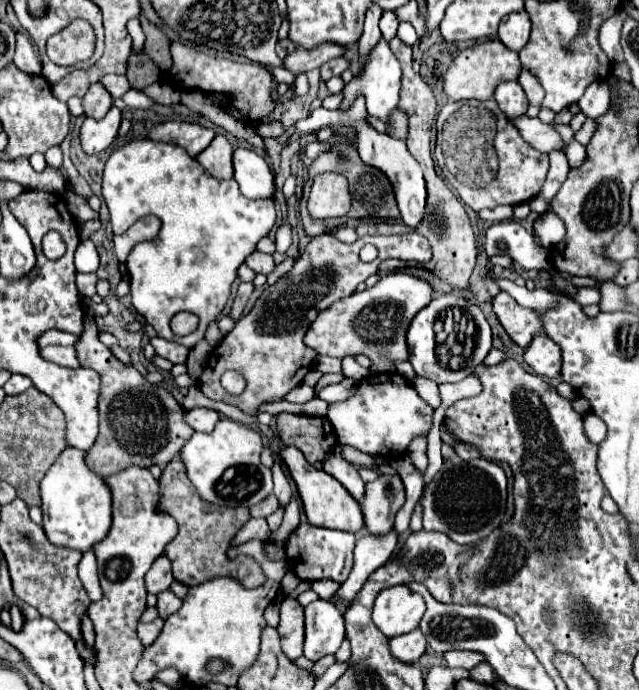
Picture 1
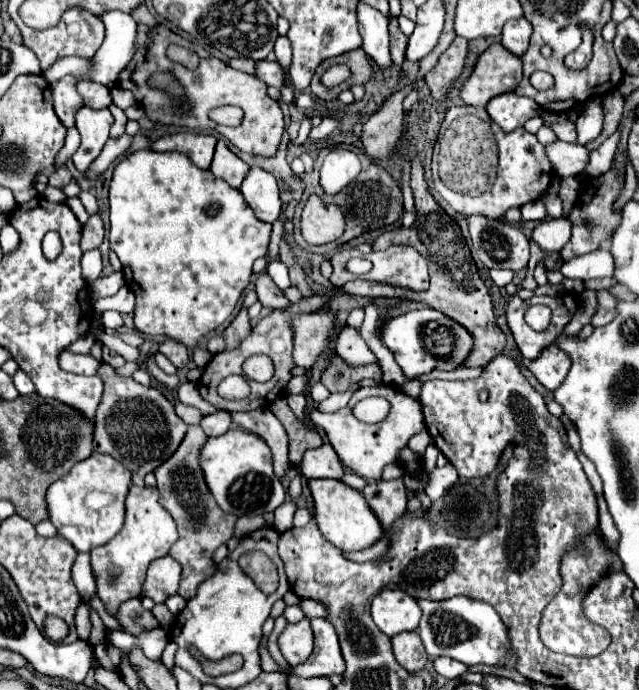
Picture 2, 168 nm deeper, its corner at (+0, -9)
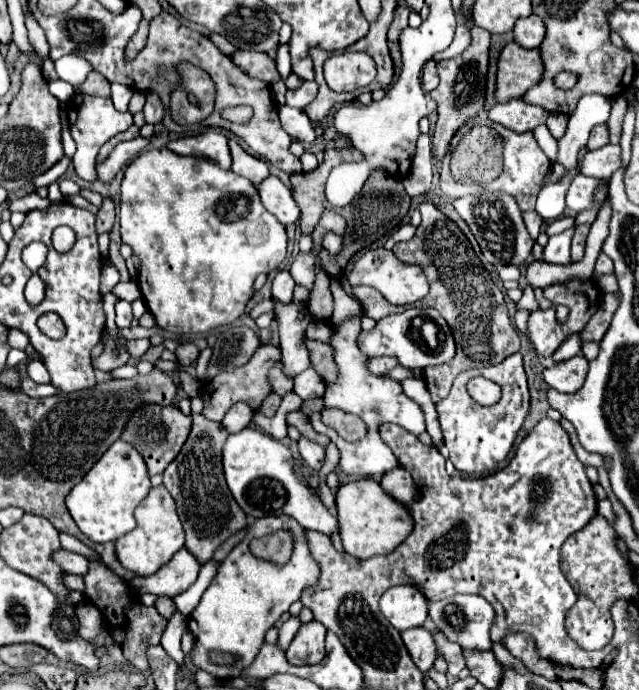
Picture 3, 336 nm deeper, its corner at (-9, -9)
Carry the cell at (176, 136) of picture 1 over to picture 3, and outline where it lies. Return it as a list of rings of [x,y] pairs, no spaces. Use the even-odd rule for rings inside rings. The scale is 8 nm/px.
[[[204,132],[198,136],[184,136],[178,140],[168,142],[168,148],[182,156],[204,156],[206,160],[218,164],[220,168],[230,168],[230,150],[228,150],[228,138],[220,132]]]

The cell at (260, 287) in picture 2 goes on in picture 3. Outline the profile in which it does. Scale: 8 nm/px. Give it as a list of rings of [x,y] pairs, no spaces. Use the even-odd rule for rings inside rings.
[[[272,298],[274,314],[280,326],[280,350],[282,362],[288,376],[296,376],[310,366],[310,354],[306,348],[306,326],[312,322],[306,306],[296,306],[294,302],[282,304]]]

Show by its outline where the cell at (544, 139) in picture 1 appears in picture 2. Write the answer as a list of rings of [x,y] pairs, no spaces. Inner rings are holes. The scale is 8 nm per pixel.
[[[553,142],[547,148],[547,158],[551,160],[557,176],[569,178],[585,172],[585,166],[589,162],[589,150],[581,144],[569,144],[569,142]]]

